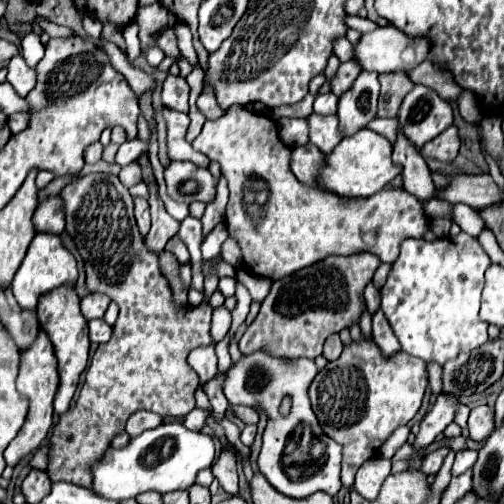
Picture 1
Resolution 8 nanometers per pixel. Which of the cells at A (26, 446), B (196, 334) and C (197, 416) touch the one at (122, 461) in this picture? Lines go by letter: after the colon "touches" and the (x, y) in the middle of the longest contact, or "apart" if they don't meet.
A: apart
B: touches (94, 462)
C: touches (187, 427)

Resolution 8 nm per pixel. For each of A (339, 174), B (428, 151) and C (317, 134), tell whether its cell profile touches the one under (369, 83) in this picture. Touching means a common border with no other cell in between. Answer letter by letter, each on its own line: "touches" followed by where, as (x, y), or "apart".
A: touches (355, 133)
B: apart
C: touches (338, 126)

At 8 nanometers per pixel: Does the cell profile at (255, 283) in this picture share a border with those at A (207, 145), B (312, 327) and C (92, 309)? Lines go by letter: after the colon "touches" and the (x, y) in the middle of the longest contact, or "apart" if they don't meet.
A: touches (256, 275)
B: touches (268, 292)
C: apart

